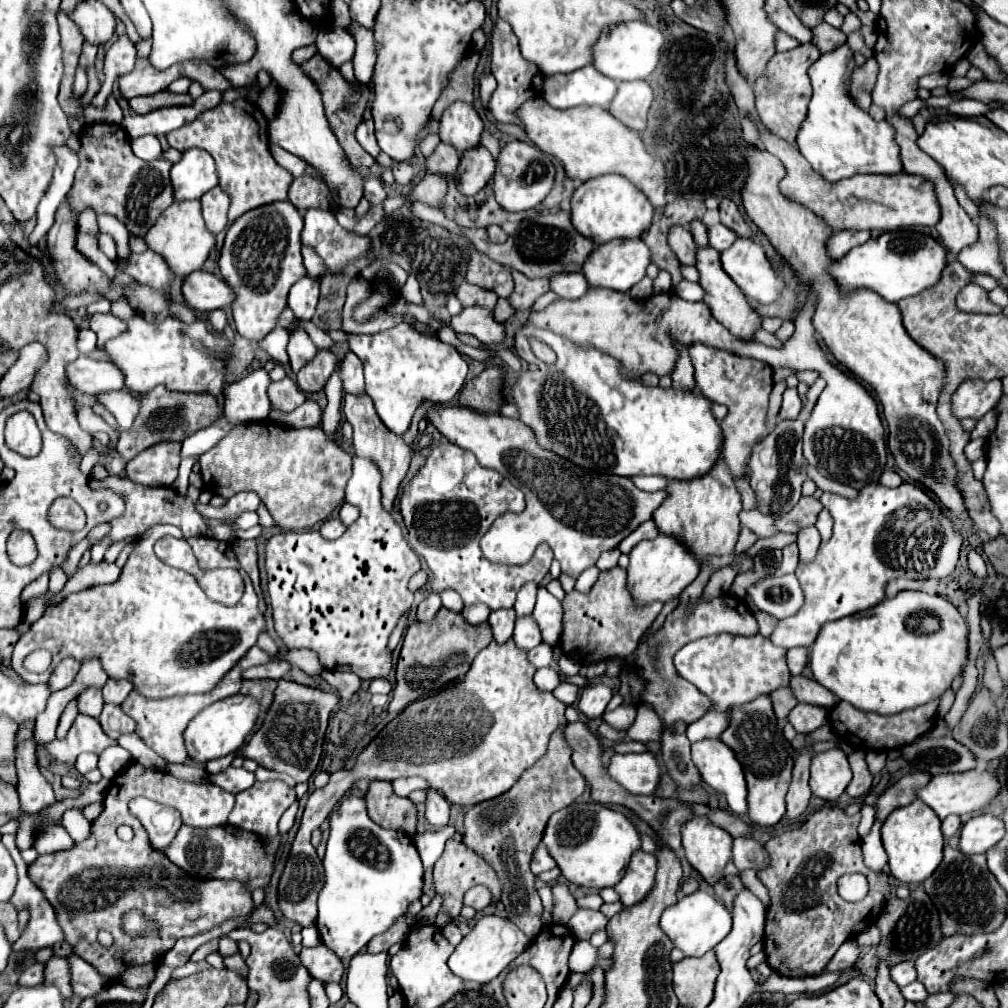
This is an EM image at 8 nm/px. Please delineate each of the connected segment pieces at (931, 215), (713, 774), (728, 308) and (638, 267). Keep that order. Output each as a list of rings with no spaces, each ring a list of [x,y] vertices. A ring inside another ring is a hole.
[[[728,54],[726,76],[728,76],[726,82],[730,84],[730,90],[734,92],[734,100],[736,100],[740,114],[750,118],[758,126],[762,150],[776,156],[786,168],[786,176],[780,180],[780,192],[788,200],[814,212],[834,232],[848,230],[848,228],[888,232],[888,230],[898,230],[898,228],[908,228],[908,226],[936,226],[940,222],[942,212],[940,212],[940,204],[938,204],[938,198],[934,192],[934,184],[930,180],[926,180],[924,176],[912,176],[912,174],[900,172],[900,174],[890,174],[890,176],[888,174],[886,176],[884,174],[880,174],[880,176],[878,174],[876,176],[874,174],[856,174],[854,178],[846,178],[840,182],[828,182],[826,178],[822,178],[818,172],[812,170],[812,166],[804,160],[804,156],[792,142],[786,142],[784,138],[776,136],[774,132],[770,132],[770,130],[764,132],[760,128],[758,112],[754,106],[754,90],[750,88],[750,84],[746,84],[742,74],[738,72],[734,54]]]
[[[718,738],[694,742],[692,762],[698,768],[704,784],[726,798],[734,816],[738,816],[740,810],[748,812],[744,772],[730,748],[726,748]]]
[[[698,248],[696,268],[700,272],[700,286],[706,290],[704,302],[710,306],[714,318],[724,328],[728,328],[736,338],[740,338],[744,342],[752,342],[756,330],[762,328],[762,316],[756,314],[756,310],[748,304],[748,300],[742,296],[742,292],[738,292],[738,286],[730,280],[730,276],[726,276],[726,272],[722,270],[722,264],[720,264],[720,254],[714,248]]]
[[[612,240],[606,244],[600,244],[594,250],[594,256],[586,260],[584,264],[584,276],[590,286],[610,288],[616,292],[630,292],[634,284],[638,284],[646,276],[646,268],[652,264],[652,252],[650,248],[640,240]]]

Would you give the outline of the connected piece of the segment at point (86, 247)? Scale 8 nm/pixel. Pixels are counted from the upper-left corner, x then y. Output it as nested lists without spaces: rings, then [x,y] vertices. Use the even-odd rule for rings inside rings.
[[[78,234],[76,238],[76,248],[78,252],[82,252],[82,256],[86,260],[90,260],[92,264],[96,264],[108,280],[114,280],[116,278],[116,266],[98,250],[98,244],[96,244],[96,238],[94,236],[86,236],[86,234]]]

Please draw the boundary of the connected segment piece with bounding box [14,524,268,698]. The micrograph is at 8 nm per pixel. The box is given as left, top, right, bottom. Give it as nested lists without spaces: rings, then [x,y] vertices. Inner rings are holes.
[[[168,524],[152,526],[146,534],[140,536],[140,542],[136,542],[136,548],[130,554],[126,566],[122,568],[118,582],[114,582],[110,586],[94,586],[94,588],[82,590],[78,594],[66,596],[60,604],[48,608],[48,614],[42,616],[38,622],[34,622],[30,632],[26,636],[22,636],[18,640],[18,646],[14,648],[14,670],[18,672],[18,676],[24,678],[26,682],[48,682],[52,668],[64,656],[74,656],[80,662],[84,662],[92,656],[98,656],[110,678],[128,678],[134,684],[134,688],[146,698],[168,698],[168,696],[176,696],[176,694],[206,694],[206,692],[210,692],[248,654],[248,650],[256,644],[258,636],[262,632],[268,632],[266,618],[258,610],[256,592],[252,588],[250,576],[240,568],[240,562],[238,562],[230,544],[212,540],[208,536],[188,538],[188,544],[192,546],[194,556],[198,558],[198,566],[202,570],[234,568],[242,574],[246,590],[244,590],[244,598],[236,606],[226,606],[226,604],[210,600],[202,592],[202,588],[198,586],[198,582],[192,574],[164,564],[154,554],[154,542],[162,536],[168,536],[168,534],[174,538],[180,538],[180,530],[176,526],[168,526]],[[42,648],[52,654],[50,668],[42,674],[28,672],[24,668],[26,656],[32,654],[34,650],[42,650]]]

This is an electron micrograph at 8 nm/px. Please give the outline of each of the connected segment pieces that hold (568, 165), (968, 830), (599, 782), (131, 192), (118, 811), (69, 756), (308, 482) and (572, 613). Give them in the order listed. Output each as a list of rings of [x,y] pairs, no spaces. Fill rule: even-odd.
[[[538,98],[524,104],[518,110],[518,118],[526,128],[528,138],[546,154],[558,158],[568,178],[586,182],[602,174],[626,176],[632,184],[638,184],[654,208],[666,206],[666,166],[658,156],[646,150],[642,136],[616,120],[608,110],[600,106],[576,106],[568,110],[554,110],[546,100]]]
[[[980,814],[962,826],[958,848],[966,854],[984,854],[988,848],[998,844],[1004,834],[1006,830],[1002,818],[994,814]]]
[[[584,722],[566,726],[566,740],[572,748],[572,762],[592,788],[592,800],[598,804],[628,804],[630,794],[616,784],[602,764],[602,744]]]
[[[90,124],[80,132],[80,166],[74,176],[74,186],[68,192],[68,202],[76,216],[90,208],[96,214],[112,214],[124,222],[130,236],[144,238],[156,224],[160,214],[174,204],[174,190],[170,182],[170,162],[158,158],[152,162],[138,160],[130,148],[130,140],[122,126]]]
[[[132,760],[132,764],[112,778],[104,798],[104,810],[92,822],[90,838],[74,844],[72,850],[38,856],[38,860],[30,864],[30,876],[38,880],[44,896],[48,896],[50,904],[54,904],[58,912],[58,922],[66,932],[66,942],[76,948],[76,954],[94,964],[98,972],[110,976],[112,982],[122,982],[132,988],[154,978],[160,958],[176,944],[178,938],[208,932],[228,918],[248,914],[252,908],[252,898],[244,884],[196,878],[182,878],[182,884],[172,884],[176,874],[150,874],[150,842],[146,830],[128,812],[128,802],[136,796],[146,796],[176,808],[182,814],[182,824],[192,828],[228,824],[228,816],[236,804],[234,794],[214,784],[180,780],[166,770],[146,768]],[[122,825],[133,830],[131,840],[116,836],[116,828]],[[130,910],[144,912],[144,916],[160,926],[160,932],[152,932],[146,938],[130,938],[122,930],[122,916]],[[100,930],[108,930],[114,936],[112,946],[98,944],[96,934]]]
[[[78,714],[76,722],[68,730],[66,738],[62,738],[62,740],[56,738],[56,740],[44,744],[42,748],[56,762],[74,764],[78,754],[82,754],[82,752],[96,752],[96,754],[100,754],[102,750],[106,750],[112,744],[116,744],[116,740],[112,740],[112,738],[108,738],[104,734],[102,726],[98,724],[96,718],[86,716],[86,714]]]
[[[272,420],[238,422],[199,459],[204,488],[230,500],[236,492],[252,490],[266,504],[282,530],[310,530],[342,506],[352,458],[326,438],[320,426],[290,428]]]
[[[614,566],[600,572],[596,584],[588,594],[572,590],[562,600],[564,606],[564,630],[560,638],[560,648],[564,656],[578,664],[594,664],[608,660],[618,654],[632,654],[642,638],[642,634],[652,626],[662,610],[662,602],[652,602],[648,606],[638,606],[630,590],[626,588],[626,570]]]

